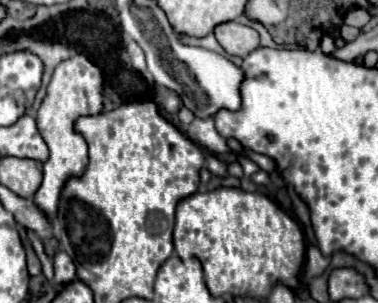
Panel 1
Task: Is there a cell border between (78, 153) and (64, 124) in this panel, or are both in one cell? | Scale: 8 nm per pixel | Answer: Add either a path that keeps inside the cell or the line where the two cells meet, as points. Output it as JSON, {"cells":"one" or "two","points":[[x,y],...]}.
{"cells":"one","points":[[69,141]]}

